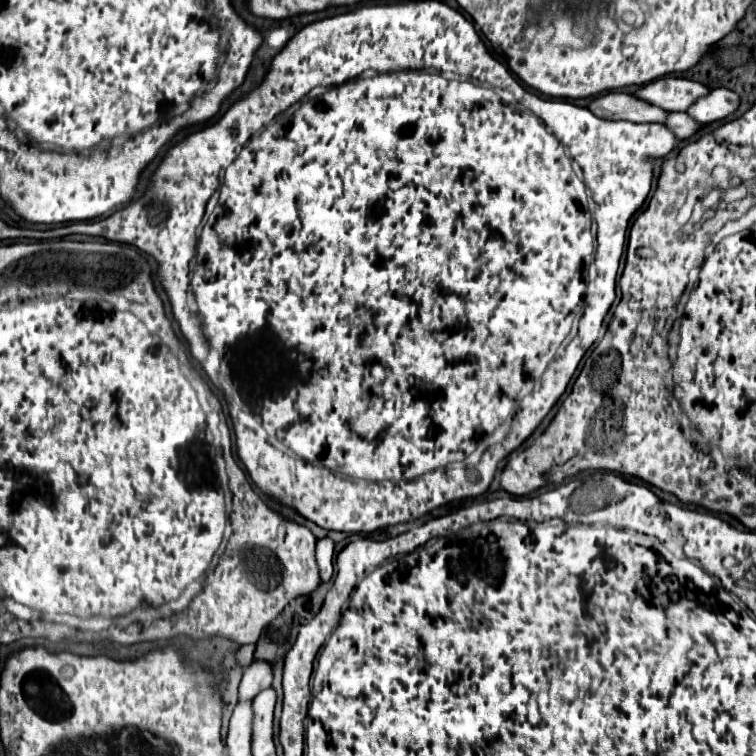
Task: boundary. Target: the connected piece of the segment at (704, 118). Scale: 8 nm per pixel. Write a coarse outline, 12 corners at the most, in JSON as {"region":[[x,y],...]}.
{"region":[[718,87],[696,99],[688,115],[708,125],[738,109],[730,89]]}

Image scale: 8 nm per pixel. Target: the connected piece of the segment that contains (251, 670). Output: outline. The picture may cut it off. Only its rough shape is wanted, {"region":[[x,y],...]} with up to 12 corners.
{"region":[[268,665],[244,669],[238,701],[252,701],[272,683]]}

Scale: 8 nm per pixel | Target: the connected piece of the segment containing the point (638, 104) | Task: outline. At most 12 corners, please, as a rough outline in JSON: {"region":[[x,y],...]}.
{"region":[[610,91],[588,109],[610,121],[664,123],[664,111]]}

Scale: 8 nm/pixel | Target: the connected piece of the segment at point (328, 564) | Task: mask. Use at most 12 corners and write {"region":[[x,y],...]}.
{"region":[[320,539],[316,561],[320,579],[330,581],[334,571],[334,541]]}

